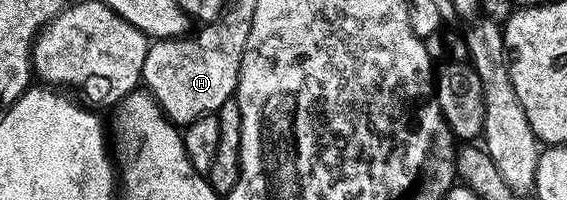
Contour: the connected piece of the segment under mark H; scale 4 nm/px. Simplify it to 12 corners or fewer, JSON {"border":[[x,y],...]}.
{"border":[[249,22],[153,40],[142,85],[183,127],[233,100]]}

